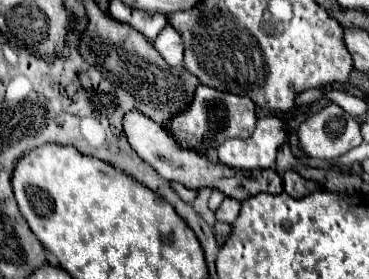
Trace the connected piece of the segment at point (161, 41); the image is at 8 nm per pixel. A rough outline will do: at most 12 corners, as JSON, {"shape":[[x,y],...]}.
{"shape":[[166,28],[152,42],[170,66],[182,66],[184,42]]}

